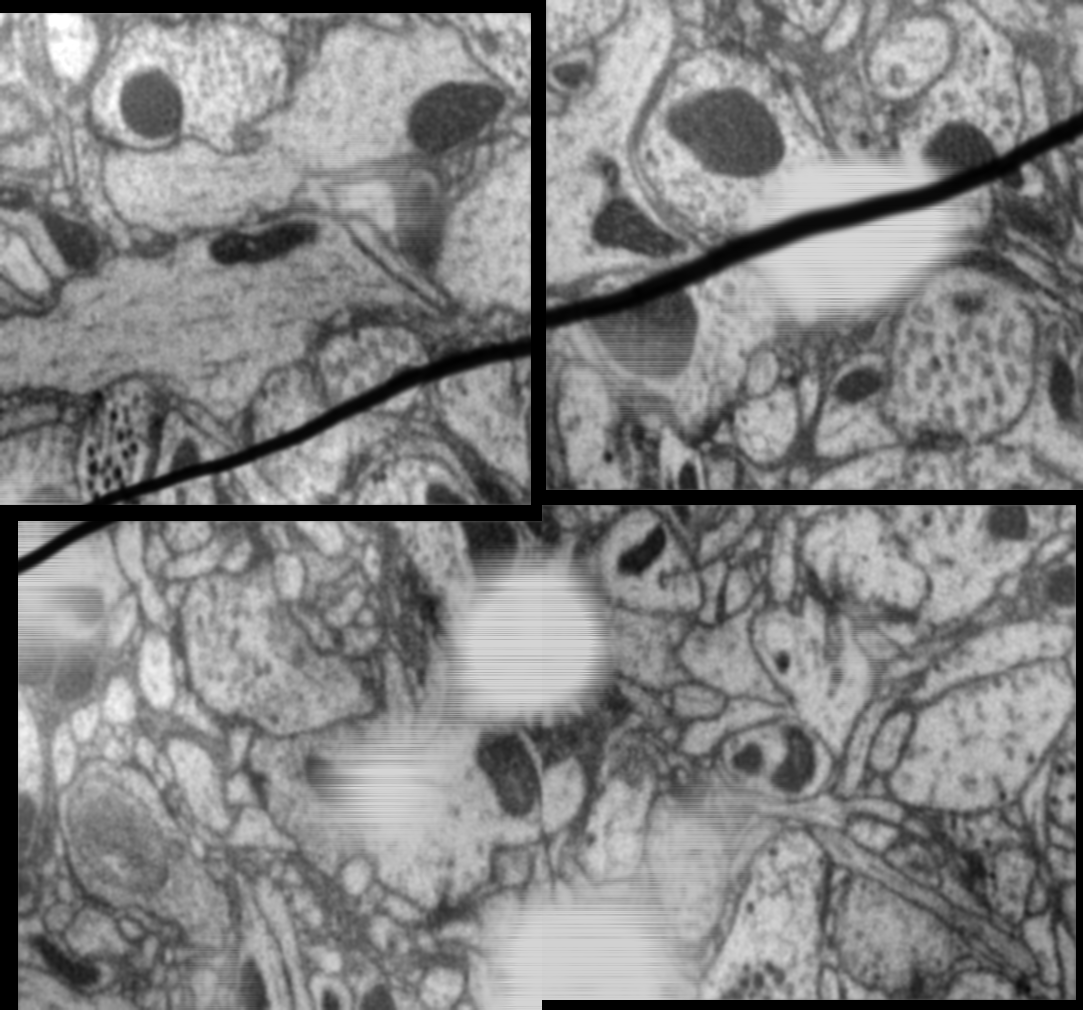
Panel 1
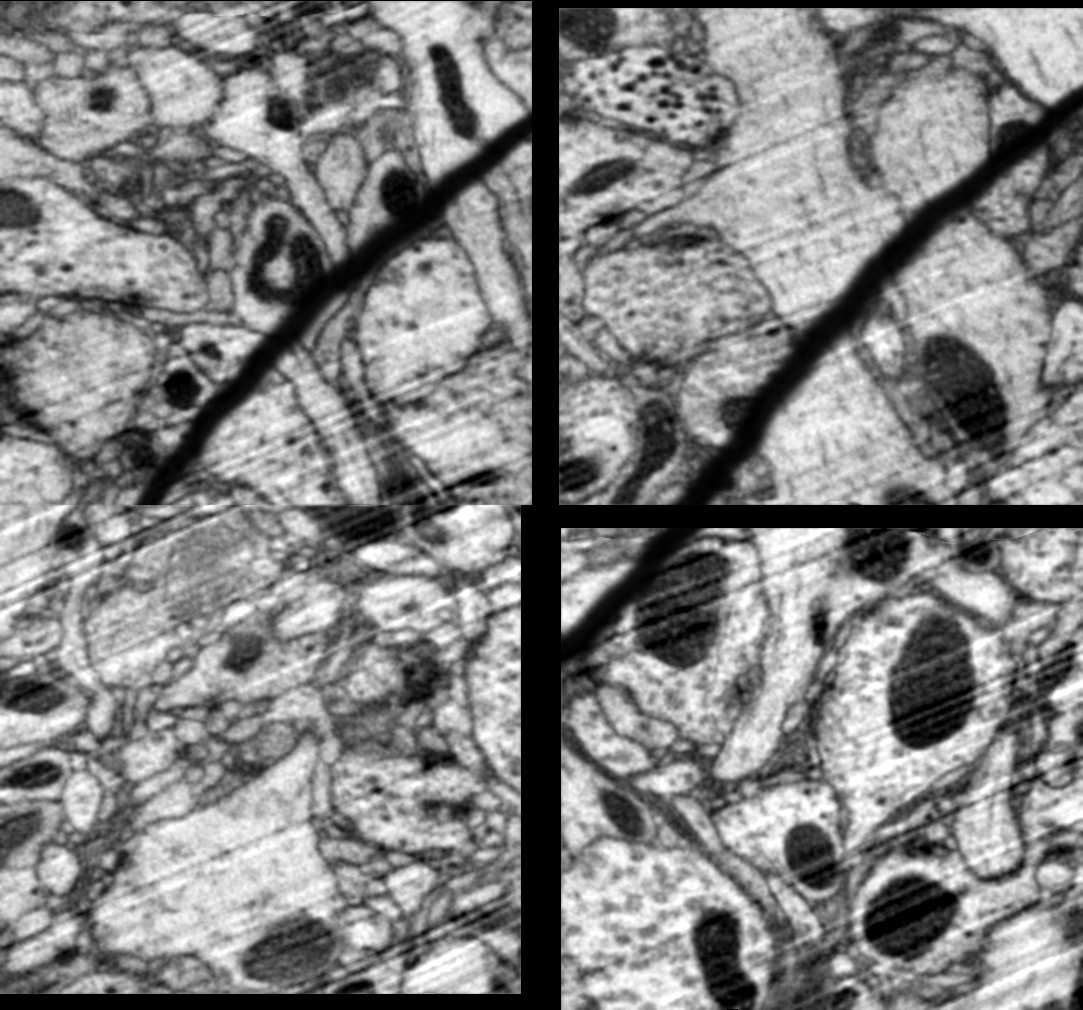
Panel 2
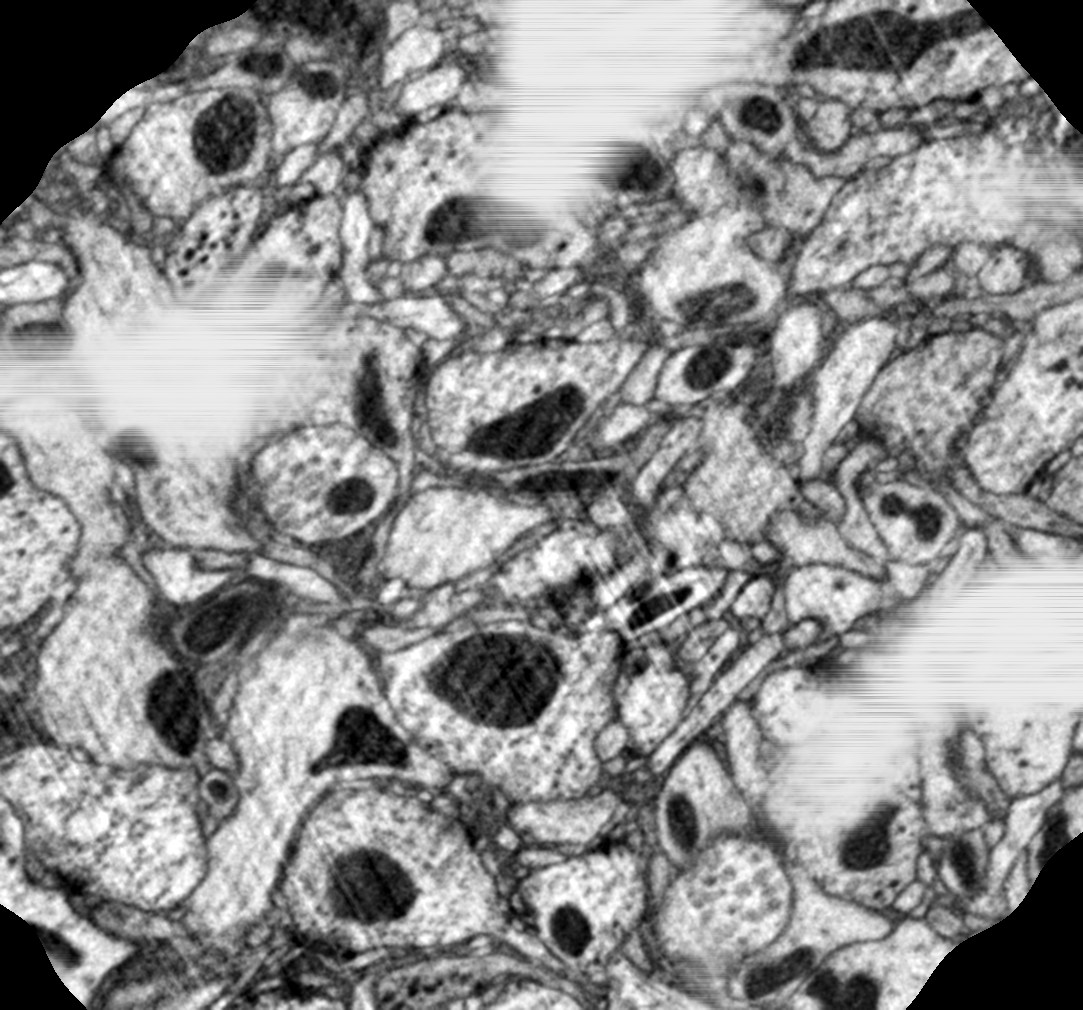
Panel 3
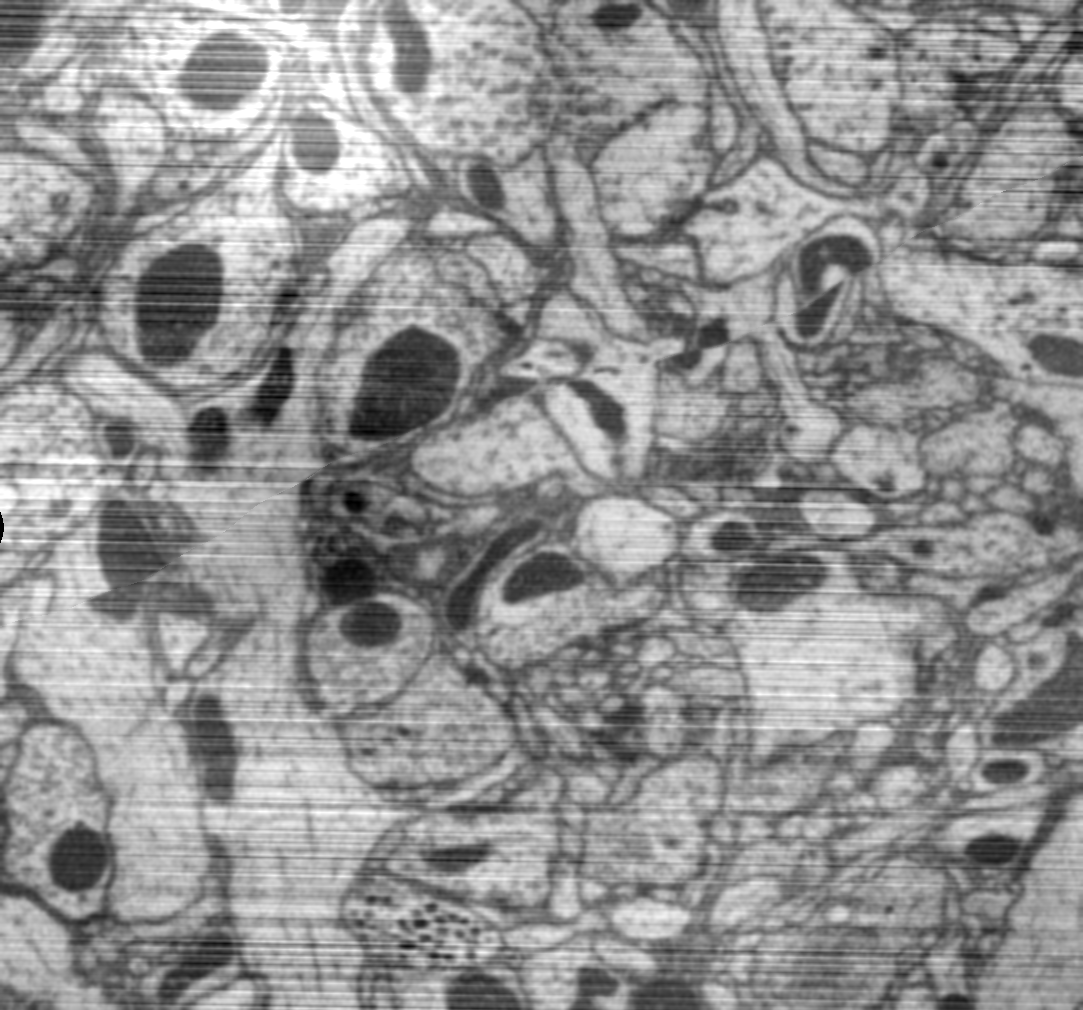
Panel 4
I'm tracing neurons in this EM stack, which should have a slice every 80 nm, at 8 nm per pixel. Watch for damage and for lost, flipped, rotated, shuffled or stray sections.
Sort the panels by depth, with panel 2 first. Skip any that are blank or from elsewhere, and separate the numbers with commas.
2, 4, 1, 3

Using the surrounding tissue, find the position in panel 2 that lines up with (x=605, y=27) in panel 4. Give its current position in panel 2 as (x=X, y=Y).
(x=487, y=462)

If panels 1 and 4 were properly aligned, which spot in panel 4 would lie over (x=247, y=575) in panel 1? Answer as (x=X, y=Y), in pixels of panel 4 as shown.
(x=573, y=820)

